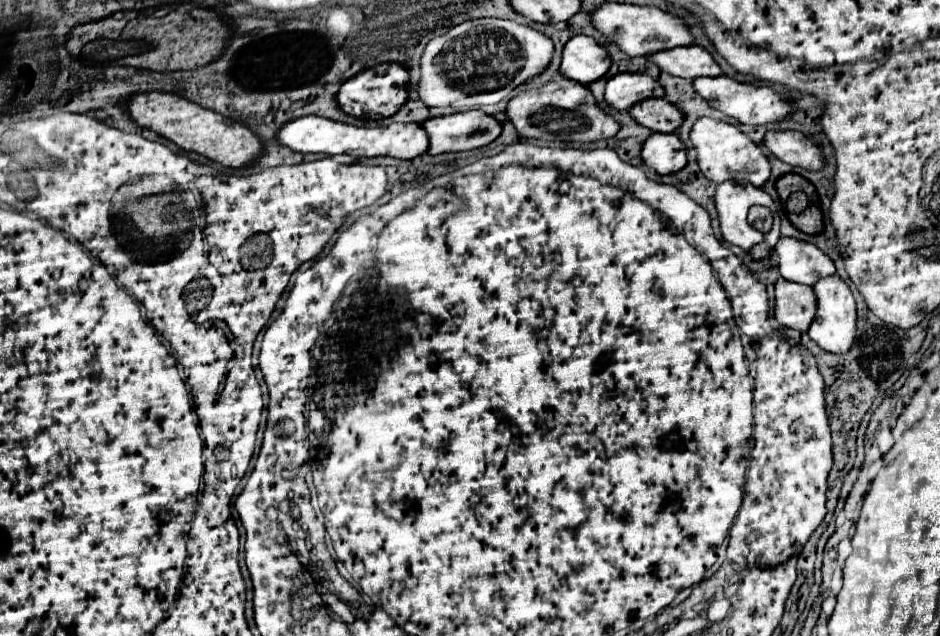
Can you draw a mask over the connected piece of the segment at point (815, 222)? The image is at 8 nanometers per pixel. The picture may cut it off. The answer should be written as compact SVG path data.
M810 204L802 214L790 214L788 218L798 230L802 230L806 234L822 232L822 212L816 204Z

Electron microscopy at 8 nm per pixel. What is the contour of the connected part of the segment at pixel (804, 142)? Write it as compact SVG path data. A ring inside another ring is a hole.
M770 130L764 134L764 146L782 162L820 170L824 166L820 148L802 132L796 130Z

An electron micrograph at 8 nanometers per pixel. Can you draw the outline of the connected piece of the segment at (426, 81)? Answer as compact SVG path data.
M500 18L462 22L426 44L420 58L418 96L430 108L498 104L514 86L540 74L548 66L552 50L552 40L526 24Z

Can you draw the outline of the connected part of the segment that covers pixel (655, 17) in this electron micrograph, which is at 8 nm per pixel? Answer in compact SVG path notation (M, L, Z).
M608 2L598 6L590 14L590 22L604 38L614 42L628 56L648 56L656 50L668 50L668 48L692 44L692 36L684 26L684 22L654 6L632 6L632 4Z

